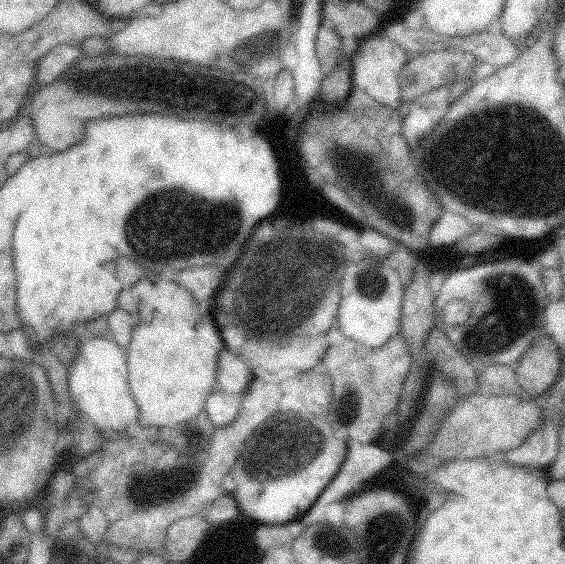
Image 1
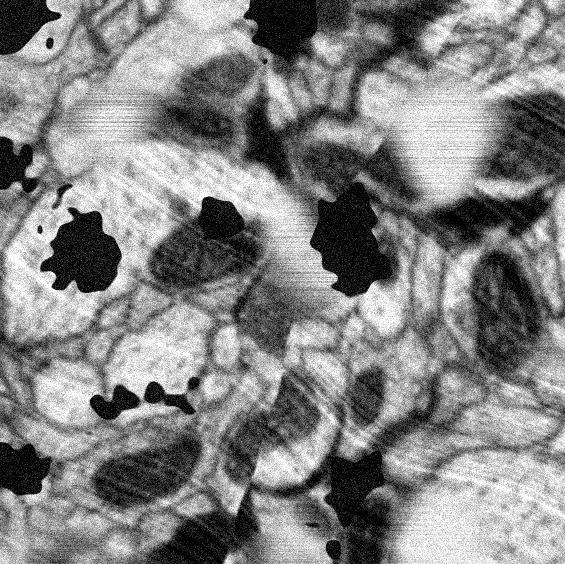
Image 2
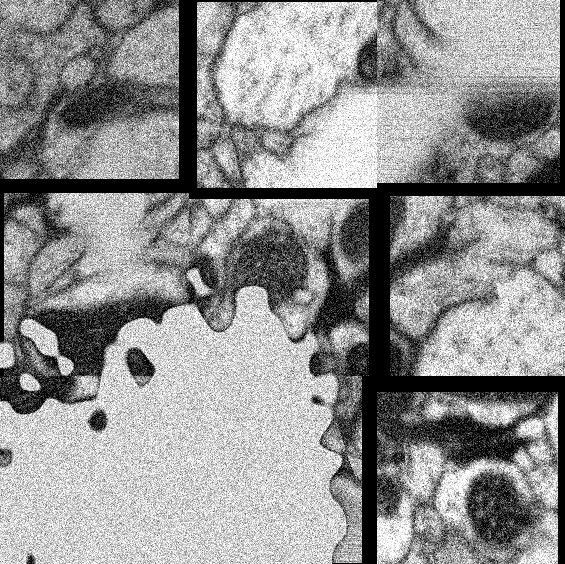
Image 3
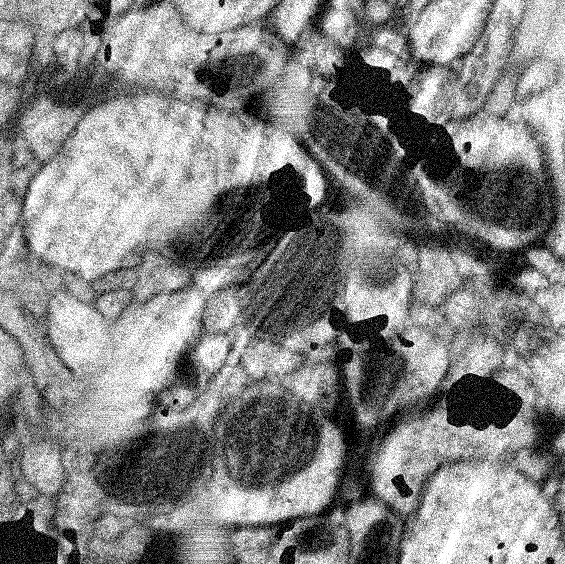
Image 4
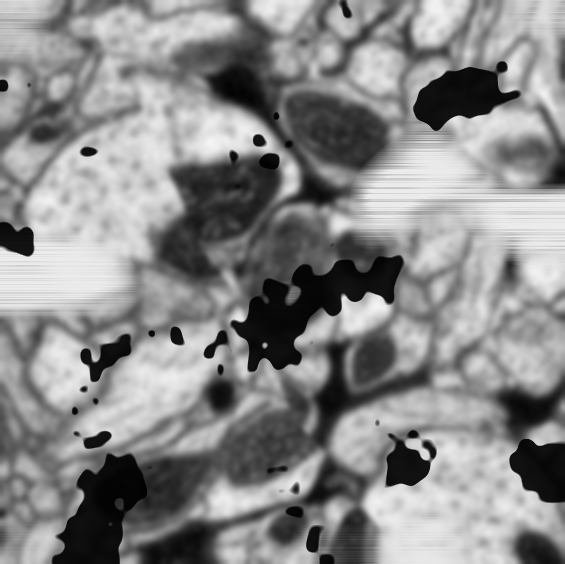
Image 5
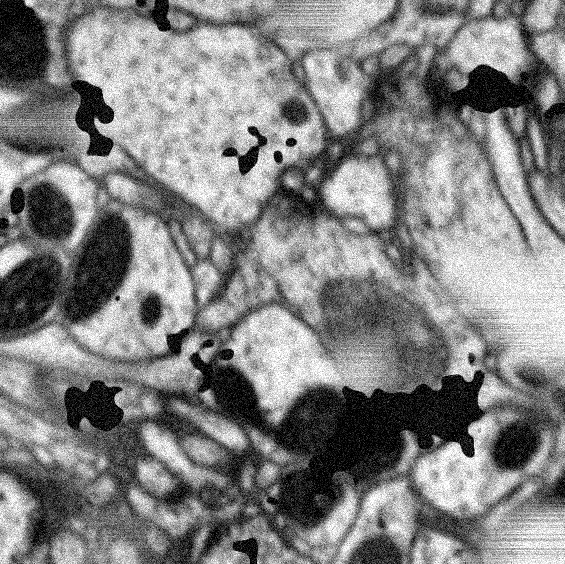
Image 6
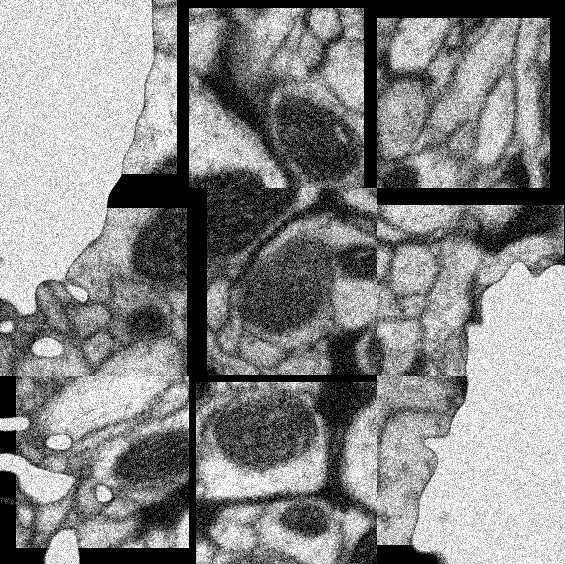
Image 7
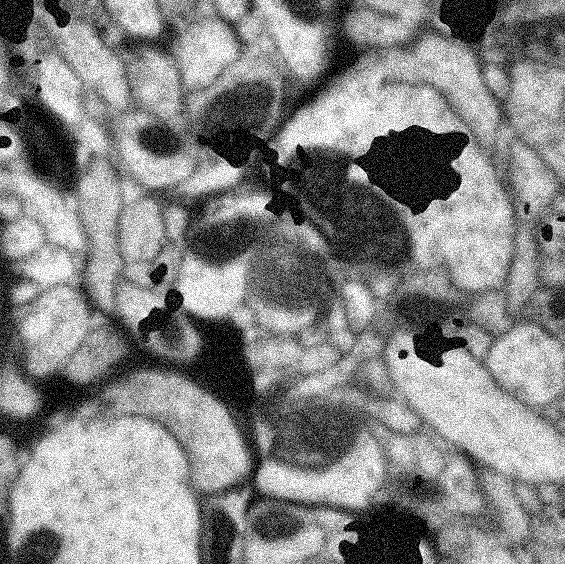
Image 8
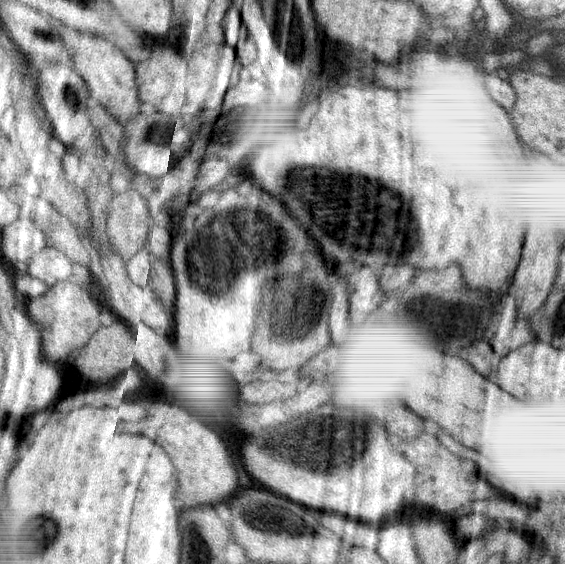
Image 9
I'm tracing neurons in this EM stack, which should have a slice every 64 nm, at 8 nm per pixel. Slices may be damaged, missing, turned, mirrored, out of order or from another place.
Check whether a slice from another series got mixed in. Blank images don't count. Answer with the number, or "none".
6

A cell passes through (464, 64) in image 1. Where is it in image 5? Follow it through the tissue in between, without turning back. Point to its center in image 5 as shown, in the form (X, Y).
(431, 73)

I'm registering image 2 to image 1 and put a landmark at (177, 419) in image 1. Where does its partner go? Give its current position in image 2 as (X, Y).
(165, 411)

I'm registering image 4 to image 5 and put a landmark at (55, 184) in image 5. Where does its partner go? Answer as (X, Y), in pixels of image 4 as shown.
(67, 165)

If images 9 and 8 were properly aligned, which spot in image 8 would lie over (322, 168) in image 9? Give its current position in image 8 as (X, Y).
(334, 149)

